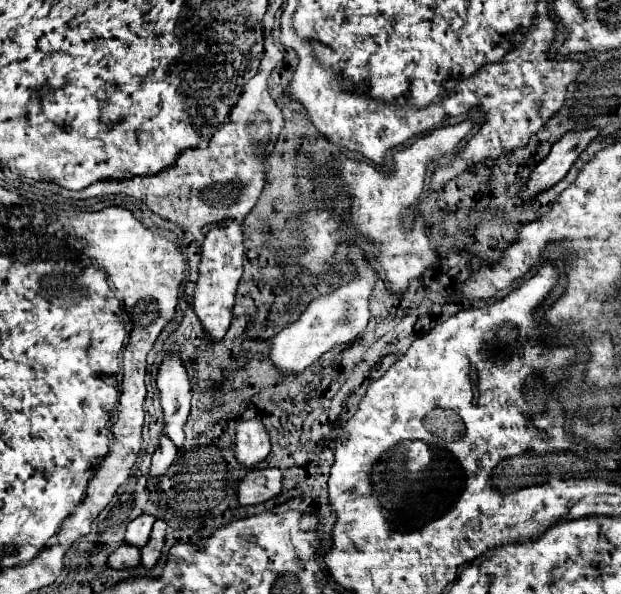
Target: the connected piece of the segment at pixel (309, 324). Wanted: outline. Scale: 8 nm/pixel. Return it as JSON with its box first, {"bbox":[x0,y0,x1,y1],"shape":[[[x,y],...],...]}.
{"bbox":[270,245,376,379],"shape":[[[350,245],[348,257],[356,265],[356,273],[358,273],[356,279],[350,281],[348,285],[338,287],[330,295],[320,295],[318,299],[314,299],[296,323],[288,325],[276,337],[272,337],[270,361],[276,367],[276,371],[280,373],[282,379],[302,373],[320,355],[324,355],[332,347],[354,341],[364,331],[364,327],[368,325],[368,319],[370,319],[368,299],[370,299],[370,293],[372,293],[372,287],[374,287],[374,281],[376,281],[376,273],[368,267],[368,261],[358,247]]]}

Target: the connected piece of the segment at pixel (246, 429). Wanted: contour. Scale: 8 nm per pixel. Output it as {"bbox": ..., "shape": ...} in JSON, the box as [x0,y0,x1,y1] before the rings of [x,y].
{"bbox":[234,419,270,467],"shape":[[[252,419],[236,427],[234,455],[240,465],[254,467],[260,461],[264,461],[268,453],[270,453],[270,441],[268,441],[268,433],[262,421]]]}

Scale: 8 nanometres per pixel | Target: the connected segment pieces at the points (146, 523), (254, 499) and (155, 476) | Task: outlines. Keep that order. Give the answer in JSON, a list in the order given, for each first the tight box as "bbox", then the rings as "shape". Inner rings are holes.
[{"bbox":[124,515,156,549],"shape":[[[152,515],[136,517],[126,529],[126,541],[124,543],[126,545],[134,545],[138,549],[144,547],[148,543],[148,539],[150,539],[150,531],[152,531],[154,521],[156,521],[156,517],[152,517]]]},{"bbox":[238,469,282,505],"shape":[[[254,469],[238,485],[238,501],[242,505],[256,505],[276,497],[282,489],[280,469]]]},{"bbox":[150,435,178,481],"shape":[[[166,435],[160,437],[158,449],[152,455],[152,465],[150,465],[150,479],[158,481],[166,475],[168,467],[174,463],[178,449],[174,445],[170,445],[170,439],[166,439]]]}]

